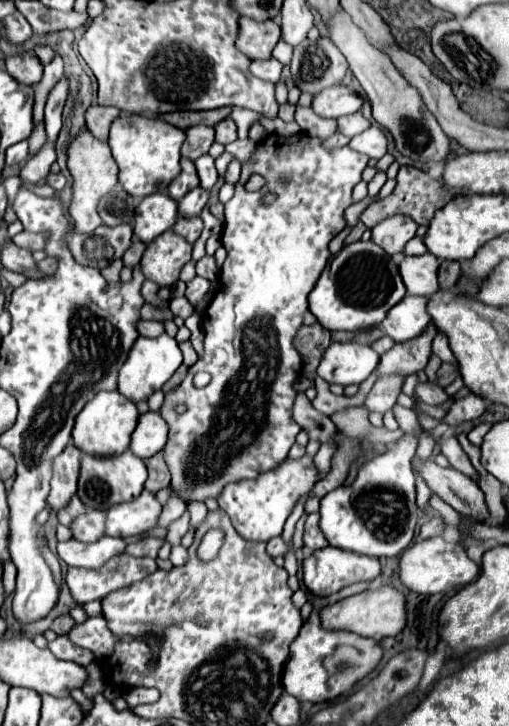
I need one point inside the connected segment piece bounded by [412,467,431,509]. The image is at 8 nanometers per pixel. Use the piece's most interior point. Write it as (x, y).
(423, 492)

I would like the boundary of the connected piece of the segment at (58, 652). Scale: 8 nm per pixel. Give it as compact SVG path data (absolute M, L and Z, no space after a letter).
M63 635L63 637L57 637L55 641L51 641L51 643L49 643L49 649L51 649L51 653L53 653L57 659L73 661L73 663L83 665L83 667L87 667L89 663L95 661L95 655L93 655L91 651L73 645L65 635Z

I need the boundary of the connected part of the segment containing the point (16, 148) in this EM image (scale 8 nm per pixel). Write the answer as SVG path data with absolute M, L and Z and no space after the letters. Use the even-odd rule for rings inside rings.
M27 139L15 143L15 145L11 145L7 149L7 165L19 165L27 157L29 157L29 143L27 143Z

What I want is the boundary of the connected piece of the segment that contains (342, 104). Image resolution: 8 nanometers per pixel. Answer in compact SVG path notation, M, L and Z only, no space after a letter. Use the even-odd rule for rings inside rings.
M337 83L337 85L327 87L321 93L313 95L311 109L317 115L321 115L321 117L339 119L341 115L357 113L361 109L361 103L363 103L361 97L357 97L355 93L351 93L345 85Z

